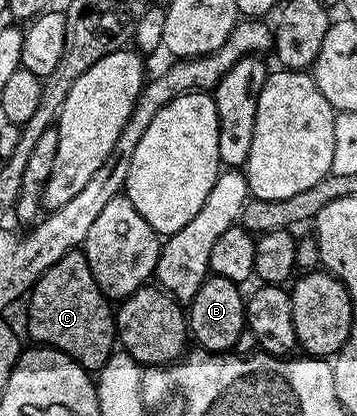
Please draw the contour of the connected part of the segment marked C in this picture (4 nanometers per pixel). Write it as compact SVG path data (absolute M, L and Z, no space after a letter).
M83 251L71 252L54 262L32 288L28 302L28 332L37 345L57 348L89 370L103 368L118 340L114 308L94 282Z

